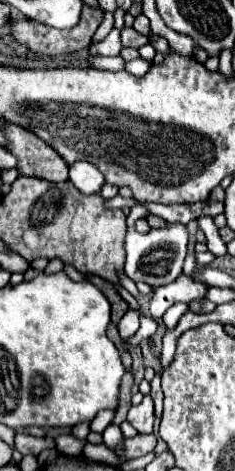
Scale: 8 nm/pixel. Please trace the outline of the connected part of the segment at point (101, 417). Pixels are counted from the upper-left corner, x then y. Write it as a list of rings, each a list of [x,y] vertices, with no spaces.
[[[102,410],[93,421],[90,422],[91,431],[102,434],[105,428],[112,422],[116,411]]]

